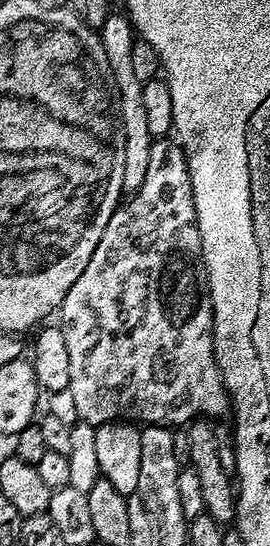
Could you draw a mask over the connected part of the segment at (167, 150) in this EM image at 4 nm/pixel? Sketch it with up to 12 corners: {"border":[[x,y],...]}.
{"border":[[151,141],[132,204],[154,248],[100,236],[60,325],[69,392],[97,428],[232,410],[167,325],[159,252],[196,224],[186,157]]}

